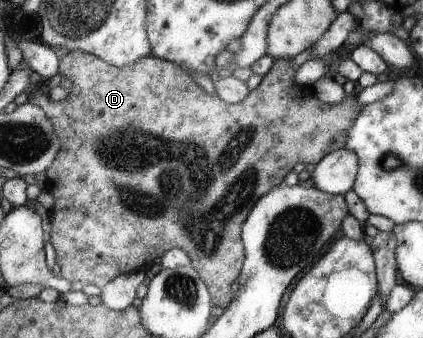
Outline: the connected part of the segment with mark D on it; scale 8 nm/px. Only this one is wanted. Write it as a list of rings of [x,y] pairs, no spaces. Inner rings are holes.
[[[66,51],[61,53],[60,60],[61,74],[73,81],[73,88],[71,88],[71,92],[69,91],[69,98],[65,98],[65,100],[61,101],[51,101],[47,92],[42,88],[42,86],[33,87],[30,85],[29,88],[27,88],[27,98],[29,103],[39,106],[39,108],[41,108],[41,110],[43,110],[47,116],[49,116],[51,124],[55,126],[55,132],[57,132],[57,136],[61,138],[61,148],[59,148],[59,152],[57,152],[57,158],[55,158],[53,164],[51,164],[51,166],[45,170],[45,173],[47,173],[47,179],[44,189],[51,193],[55,198],[54,211],[51,213],[51,224],[53,227],[51,230],[50,242],[55,248],[56,263],[61,267],[61,277],[63,279],[70,281],[71,283],[81,282],[84,285],[95,285],[101,289],[103,289],[108,283],[112,282],[122,273],[136,271],[146,272],[147,268],[158,262],[165,252],[177,247],[178,249],[183,250],[189,256],[192,266],[197,270],[197,273],[200,274],[200,277],[203,278],[205,285],[208,286],[208,289],[211,290],[213,306],[221,307],[223,309],[229,307],[229,304],[233,301],[233,290],[231,290],[231,284],[233,284],[233,282],[235,282],[235,278],[241,274],[241,264],[244,264],[245,252],[243,242],[243,225],[247,222],[248,217],[251,215],[252,209],[256,207],[257,200],[260,200],[261,196],[268,195],[270,191],[273,191],[273,188],[282,185],[284,183],[285,176],[291,172],[291,168],[293,168],[295,164],[303,163],[307,165],[312,163],[317,165],[331,152],[344,148],[344,145],[347,143],[349,128],[353,127],[353,124],[356,123],[357,116],[360,116],[360,113],[363,111],[361,104],[355,100],[355,93],[348,95],[347,98],[345,98],[343,102],[339,102],[339,104],[323,104],[321,100],[317,99],[315,90],[313,88],[307,88],[305,86],[301,87],[300,85],[296,84],[296,70],[293,68],[293,66],[291,66],[290,59],[274,60],[271,70],[265,74],[261,84],[259,84],[255,90],[251,90],[251,92],[249,92],[249,94],[247,94],[247,96],[245,96],[241,102],[237,102],[236,104],[227,104],[227,102],[221,100],[221,98],[217,95],[207,93],[199,84],[197,84],[195,80],[193,80],[192,77],[188,75],[187,71],[181,68],[180,65],[172,64],[171,62],[167,62],[167,60],[162,60],[153,57],[152,55],[145,56],[143,60],[137,60],[135,64],[129,64],[129,66],[125,68],[117,68],[115,66],[106,64],[103,60],[100,60],[99,57],[79,51]],[[163,178],[179,178],[179,180],[177,180],[177,182],[179,182],[179,186],[177,186],[177,192],[173,192],[173,188],[171,188],[171,186],[169,186],[169,188],[165,188],[165,184],[163,184]]]

